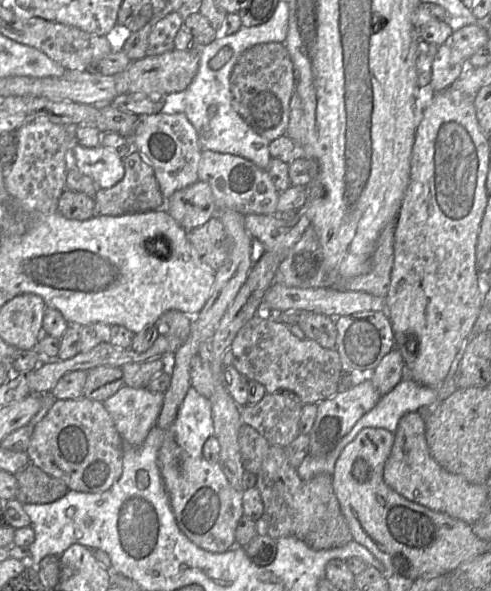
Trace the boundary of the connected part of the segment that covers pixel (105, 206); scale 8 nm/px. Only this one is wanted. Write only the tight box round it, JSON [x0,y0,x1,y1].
[94,149,165,216]

